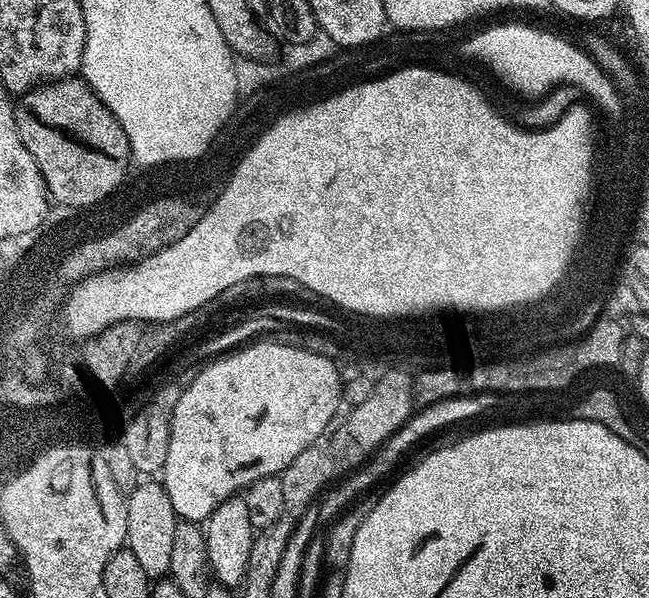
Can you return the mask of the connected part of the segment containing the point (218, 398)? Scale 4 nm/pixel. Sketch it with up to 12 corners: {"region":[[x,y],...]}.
{"region":[[258,343],[170,408],[162,483],[203,522],[315,445],[331,359]]}

